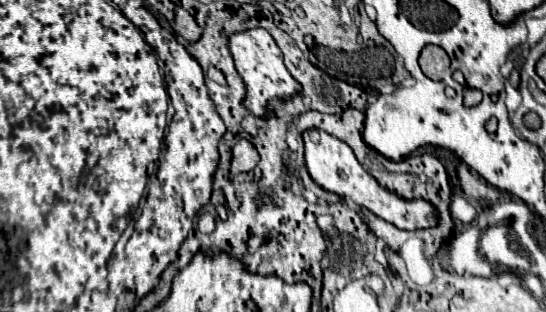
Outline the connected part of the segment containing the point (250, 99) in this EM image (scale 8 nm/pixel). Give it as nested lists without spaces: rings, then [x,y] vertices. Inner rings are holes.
[[[252,28],[244,32],[236,32],[228,36],[228,50],[234,58],[234,66],[246,84],[246,96],[242,104],[258,118],[266,118],[268,114],[268,102],[270,100],[290,100],[294,98],[302,86],[292,78],[292,74],[286,70],[282,62],[282,52],[276,46],[274,38],[264,28]]]

